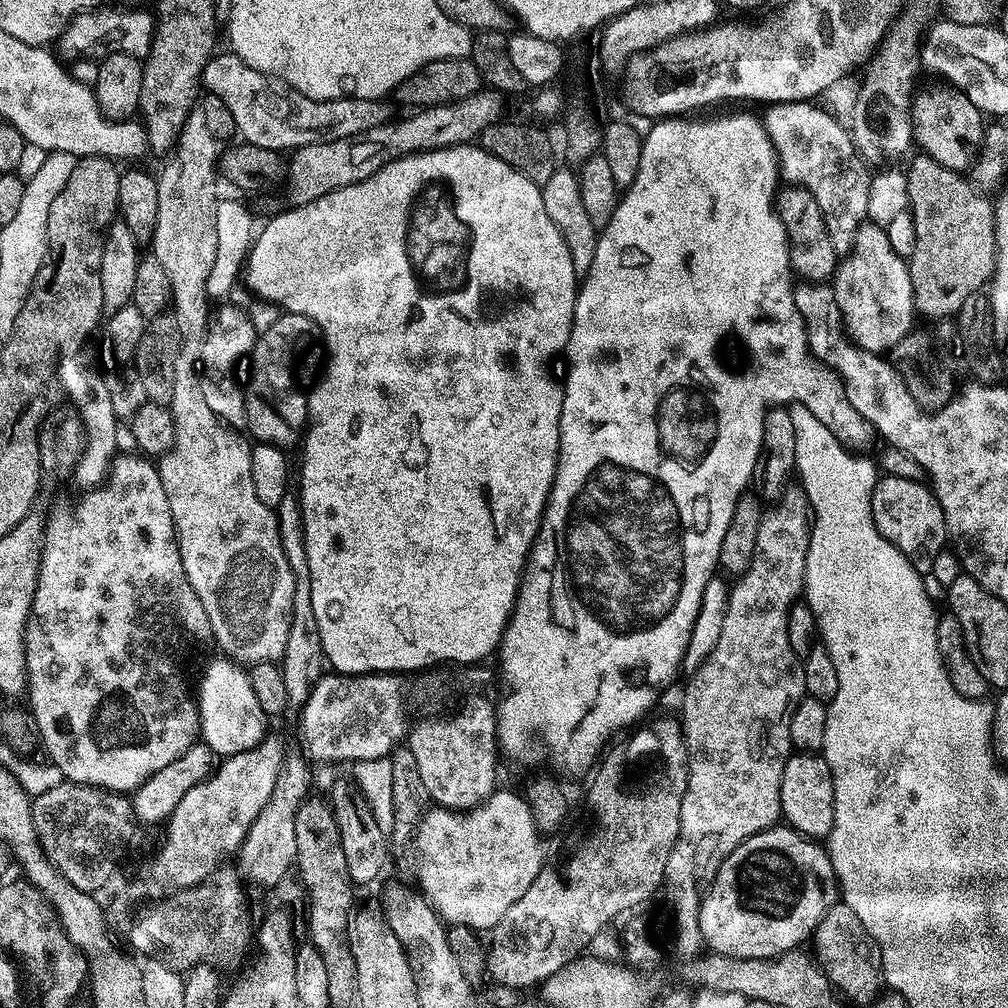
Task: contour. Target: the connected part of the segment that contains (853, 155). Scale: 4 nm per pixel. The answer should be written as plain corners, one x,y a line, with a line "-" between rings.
806,100
770,104
763,109
762,123
776,151
779,175
789,176
789,181
814,194
829,232
852,234
869,219
867,198
873,173
864,165
865,157
857,151
853,137
818,105

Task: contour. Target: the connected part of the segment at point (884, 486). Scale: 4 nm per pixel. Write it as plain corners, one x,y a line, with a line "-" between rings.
881,475
872,491
872,517
876,529
913,562
927,561
946,548
949,534
942,506
927,483

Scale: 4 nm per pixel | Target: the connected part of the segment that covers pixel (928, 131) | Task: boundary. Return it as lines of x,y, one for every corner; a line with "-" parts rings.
928,88
925,92
917,91
911,103
911,135
915,143
920,143
919,151
934,158
942,166
958,173
981,151
985,143
985,117
970,102
970,98
959,88

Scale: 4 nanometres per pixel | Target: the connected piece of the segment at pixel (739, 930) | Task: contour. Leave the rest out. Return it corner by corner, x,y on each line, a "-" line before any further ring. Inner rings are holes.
773,826
764,832
754,834
749,840
740,843
733,852
726,858
726,862
722,862
722,866
718,870
718,874
714,878
712,885
708,887
704,894
704,899
700,901
700,930
705,945
711,949
717,956
733,956
734,958
770,958
771,956
781,956
784,952
791,952
799,949
804,939
811,937
816,931
818,922
822,922
822,918
832,908
832,905
838,900
838,881
834,874
834,866
830,862
827,851
823,847
820,848
815,839
800,835
799,832
791,827

